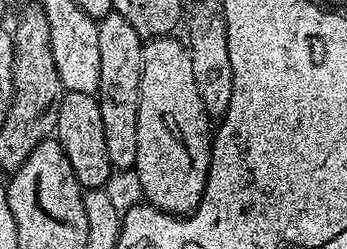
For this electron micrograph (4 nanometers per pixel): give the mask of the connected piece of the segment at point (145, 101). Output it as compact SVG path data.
M160 36L145 43L142 54L142 82L138 98L138 150L134 175L144 191L143 199L163 212L187 214L200 205L212 157L213 133L208 132L210 117L202 106L198 85L194 82L194 66L183 43L172 36Z

